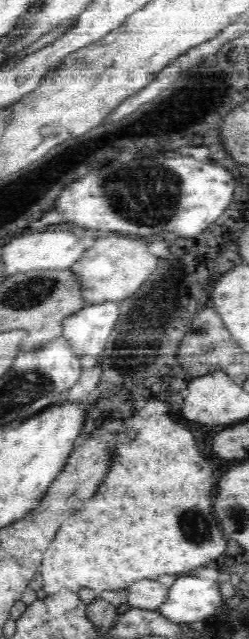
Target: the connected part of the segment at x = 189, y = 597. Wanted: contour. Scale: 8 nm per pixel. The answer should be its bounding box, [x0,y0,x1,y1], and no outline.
[156,574,201,623]

